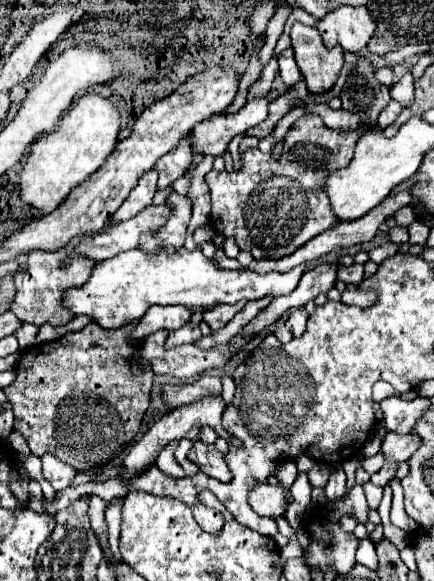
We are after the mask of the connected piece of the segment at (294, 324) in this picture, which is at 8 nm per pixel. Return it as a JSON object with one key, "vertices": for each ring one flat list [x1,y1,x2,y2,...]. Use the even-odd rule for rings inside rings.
{"vertices":[[298,309,298,311,292,311,292,313,286,317,286,323,284,323,284,325,290,329,292,337,298,337,298,335,304,333,306,321,308,321,306,309]]}

